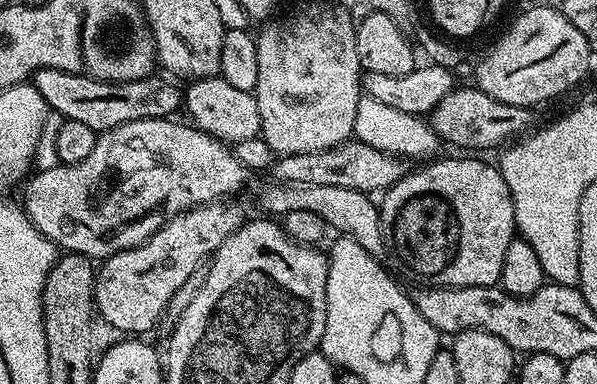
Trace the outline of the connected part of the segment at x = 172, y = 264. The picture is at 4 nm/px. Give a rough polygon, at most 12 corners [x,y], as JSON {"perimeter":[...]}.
{"perimeter":[[236,202],[203,204],[99,265],[94,308],[144,332],[230,234]]}

